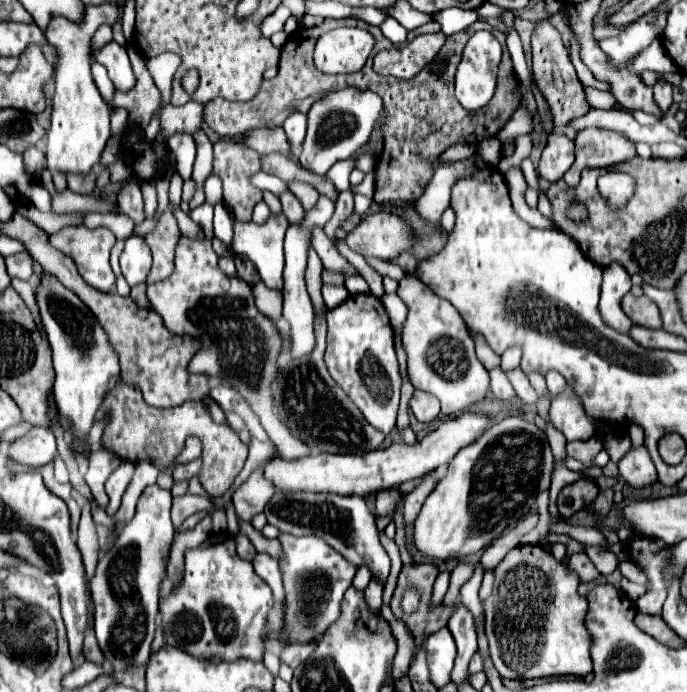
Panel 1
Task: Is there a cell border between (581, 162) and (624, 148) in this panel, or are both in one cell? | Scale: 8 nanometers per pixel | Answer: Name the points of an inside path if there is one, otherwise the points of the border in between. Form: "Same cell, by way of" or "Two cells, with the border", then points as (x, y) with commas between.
Same cell, by way of (582, 155)

